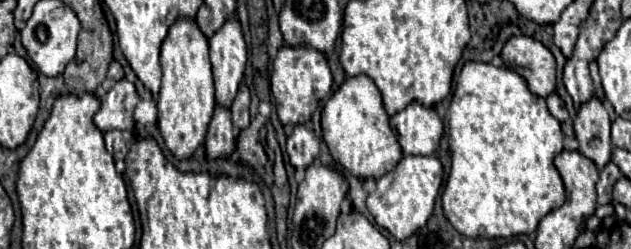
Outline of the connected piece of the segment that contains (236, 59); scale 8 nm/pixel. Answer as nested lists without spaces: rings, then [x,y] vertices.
[[[230,17],[210,37],[210,61],[214,71],[216,101],[224,107],[232,105],[244,75],[248,51],[238,17]]]

